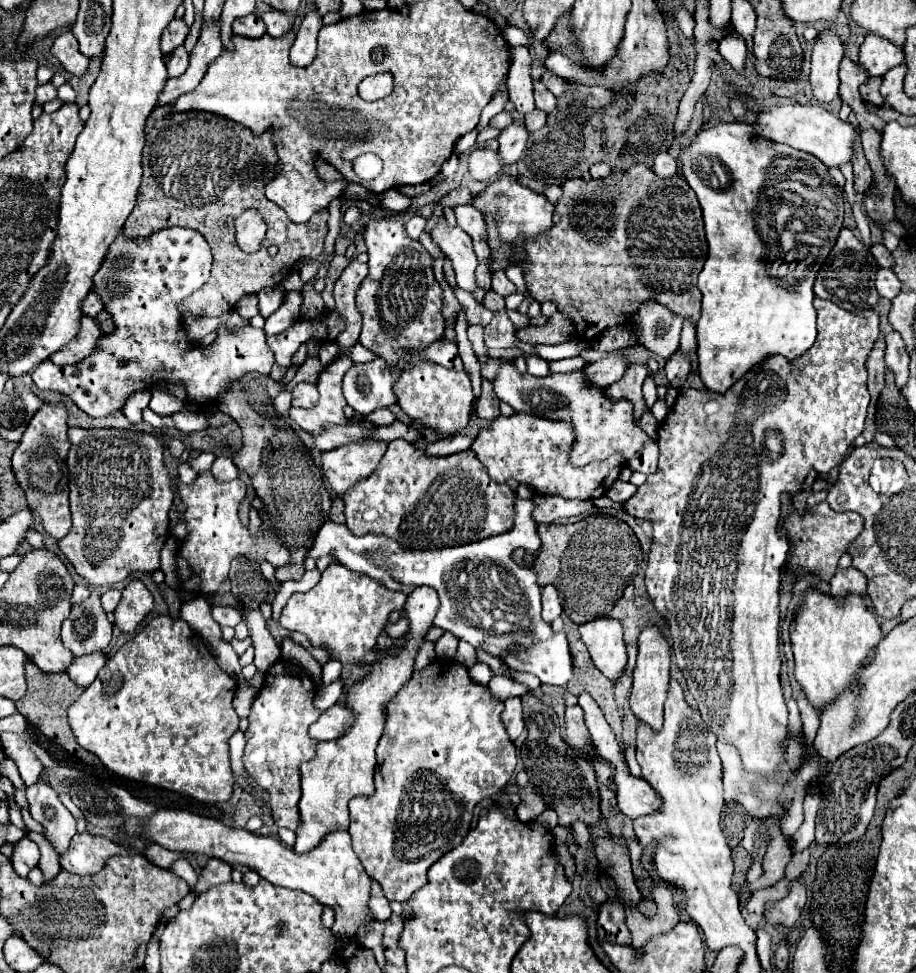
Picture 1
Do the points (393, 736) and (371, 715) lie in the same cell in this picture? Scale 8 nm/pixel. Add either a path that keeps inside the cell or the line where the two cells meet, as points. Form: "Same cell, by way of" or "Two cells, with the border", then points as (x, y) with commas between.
Two cells, with the border (374, 787), (376, 749), (387, 723), (389, 704), (399, 695), (402, 689), (406, 688), (411, 678)

